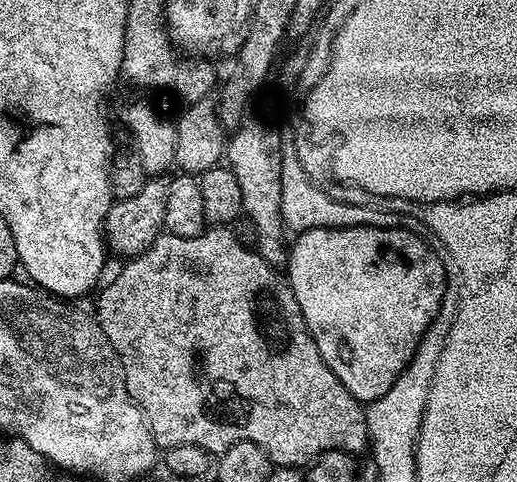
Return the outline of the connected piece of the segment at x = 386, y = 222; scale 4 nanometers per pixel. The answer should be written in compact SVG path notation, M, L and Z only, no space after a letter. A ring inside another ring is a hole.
M293 141L282 143L282 167L280 168L280 208L282 221L287 231L301 232L312 228L356 228L357 226L375 226L376 228L396 228L412 230L425 242L433 243L434 234L419 218L396 212L376 212L372 208L360 208L357 204L342 204L332 200L330 190L315 184L307 167L297 155Z

